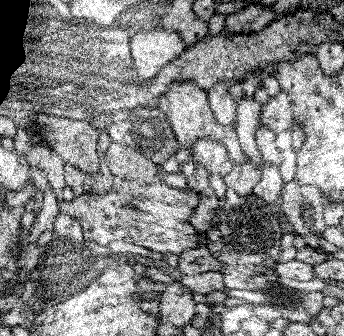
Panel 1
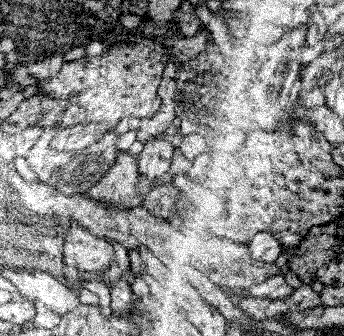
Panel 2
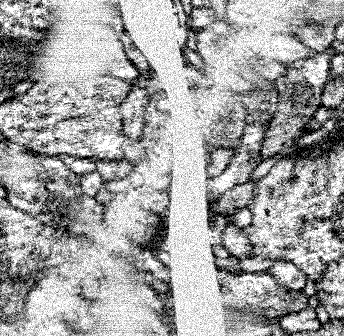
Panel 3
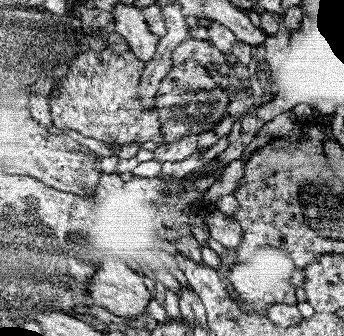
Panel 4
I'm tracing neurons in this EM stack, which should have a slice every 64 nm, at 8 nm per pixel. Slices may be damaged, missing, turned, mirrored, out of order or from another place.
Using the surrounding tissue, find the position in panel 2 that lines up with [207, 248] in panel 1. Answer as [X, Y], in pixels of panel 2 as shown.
[175, 68]

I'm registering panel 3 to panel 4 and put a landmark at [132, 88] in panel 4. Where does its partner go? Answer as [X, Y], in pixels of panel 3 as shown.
[119, 104]

